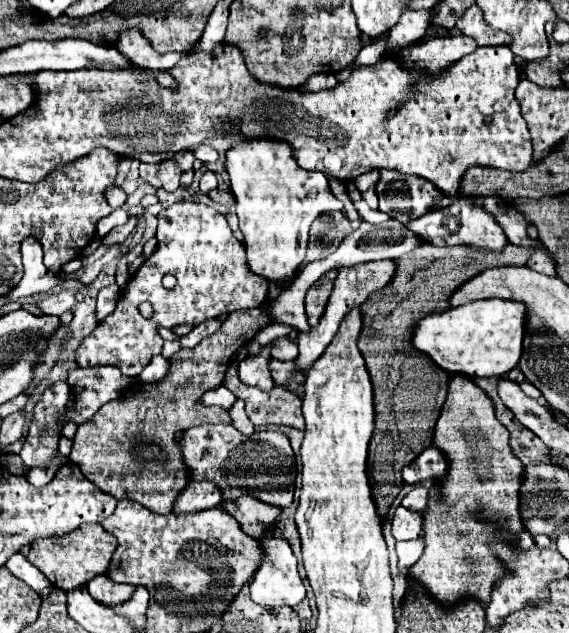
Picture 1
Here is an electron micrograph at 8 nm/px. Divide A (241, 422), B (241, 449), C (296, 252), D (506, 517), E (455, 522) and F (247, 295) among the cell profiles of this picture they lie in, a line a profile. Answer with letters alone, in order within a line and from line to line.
A
B
C
D E
F

